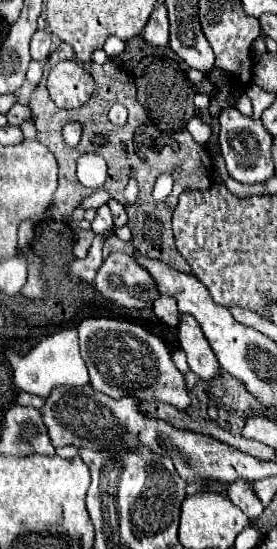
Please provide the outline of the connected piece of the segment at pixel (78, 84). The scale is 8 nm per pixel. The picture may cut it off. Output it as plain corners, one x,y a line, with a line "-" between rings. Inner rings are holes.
75,61
58,63
49,73
47,89
58,108
80,108
92,94
94,80

